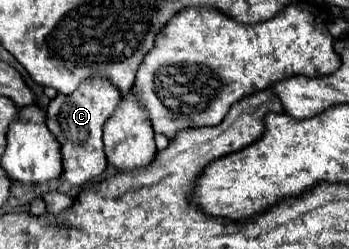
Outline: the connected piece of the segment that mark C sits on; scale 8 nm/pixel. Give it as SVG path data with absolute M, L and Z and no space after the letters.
M94 75L86 79L72 95L56 95L48 105L48 129L62 143L64 157L64 177L70 185L84 185L86 181L98 177L106 169L106 155L102 143L102 125L110 119L116 105L120 101L120 91L108 83L108 79L100 79Z

